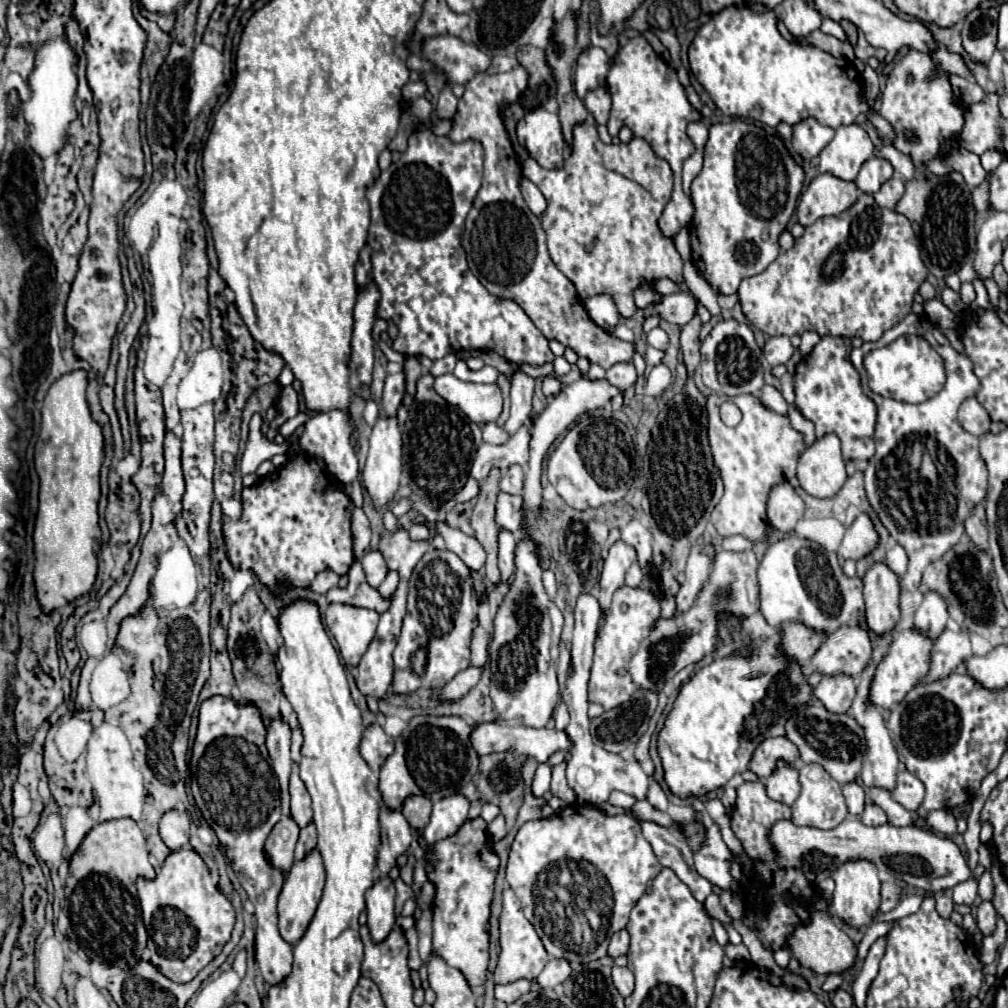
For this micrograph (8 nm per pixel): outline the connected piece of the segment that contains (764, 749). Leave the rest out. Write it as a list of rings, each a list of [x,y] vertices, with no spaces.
[[[774,738],[774,740],[766,740],[756,748],[750,768],[760,780],[766,780],[776,772],[778,760],[784,760],[792,768],[796,764],[796,758],[800,758],[798,748],[788,738]]]

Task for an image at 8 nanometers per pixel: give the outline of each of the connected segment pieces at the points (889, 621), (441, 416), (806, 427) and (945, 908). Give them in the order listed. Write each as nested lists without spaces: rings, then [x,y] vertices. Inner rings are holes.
[[[876,562],[868,568],[862,582],[868,628],[876,634],[890,630],[894,620],[898,620],[898,576],[884,562]]]
[[[430,374],[418,380],[418,392],[404,424],[404,434],[406,450],[412,458],[408,462],[410,488],[418,498],[424,498],[432,510],[442,510],[444,504],[464,488],[476,448],[482,444],[482,430],[470,422],[460,408],[446,404],[446,400],[434,392],[432,384],[434,376]]]
[[[794,404],[788,406],[788,414],[786,414],[786,416],[788,416],[788,420],[790,420],[790,426],[804,436],[806,446],[812,446],[814,440],[816,440],[816,436],[814,436],[814,424],[810,424],[808,420],[804,420],[802,414],[798,412],[798,408],[796,408]]]
[[[936,894],[936,910],[942,918],[950,918],[954,910],[954,900],[950,894]]]

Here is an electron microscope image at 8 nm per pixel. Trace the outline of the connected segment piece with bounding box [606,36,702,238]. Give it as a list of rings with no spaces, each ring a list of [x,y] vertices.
[[[644,36],[630,38],[614,56],[608,78],[608,92],[612,96],[612,112],[608,120],[610,136],[616,136],[624,126],[632,130],[632,136],[646,140],[658,158],[664,158],[674,172],[674,192],[672,200],[662,212],[658,226],[664,236],[672,238],[680,226],[690,224],[694,206],[688,196],[682,192],[682,162],[694,154],[694,144],[686,134],[690,122],[698,122],[700,112],[688,102],[684,86],[678,82],[676,70],[670,68],[646,42]]]

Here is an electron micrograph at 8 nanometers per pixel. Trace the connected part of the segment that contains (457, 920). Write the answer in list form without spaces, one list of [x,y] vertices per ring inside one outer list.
[[[482,818],[466,820],[466,824],[454,836],[434,844],[432,862],[436,862],[436,870],[428,874],[436,886],[436,898],[432,904],[432,954],[440,956],[448,966],[458,968],[466,976],[470,988],[476,990],[486,978],[488,918],[494,894],[494,878],[498,872],[498,856],[488,840],[486,822]]]

